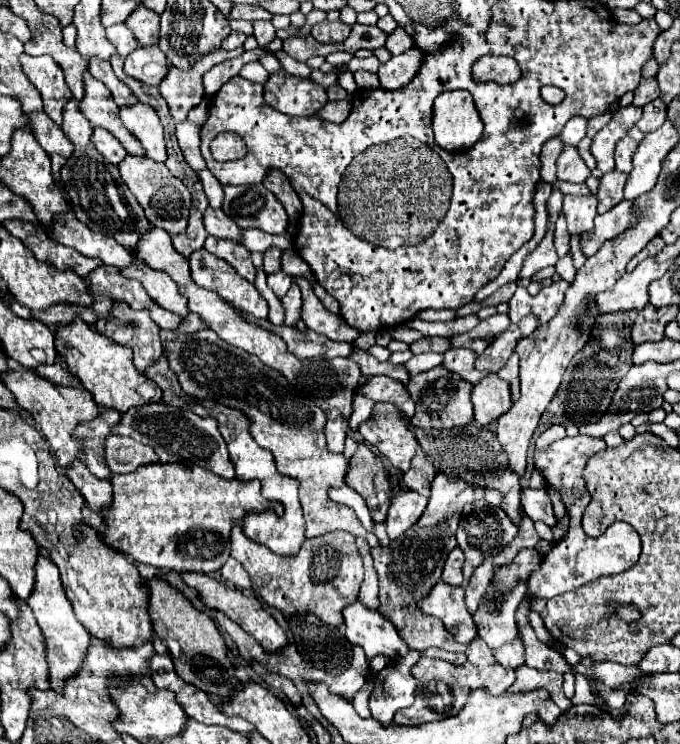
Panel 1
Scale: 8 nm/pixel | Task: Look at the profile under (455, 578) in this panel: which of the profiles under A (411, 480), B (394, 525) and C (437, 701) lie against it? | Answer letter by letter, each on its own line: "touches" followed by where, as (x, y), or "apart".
A: apart
B: apart
C: apart

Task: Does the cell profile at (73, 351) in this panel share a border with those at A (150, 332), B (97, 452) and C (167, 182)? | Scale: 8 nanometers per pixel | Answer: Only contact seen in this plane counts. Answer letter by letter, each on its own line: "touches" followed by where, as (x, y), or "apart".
A: touches (120, 345)
B: touches (115, 409)
C: apart

